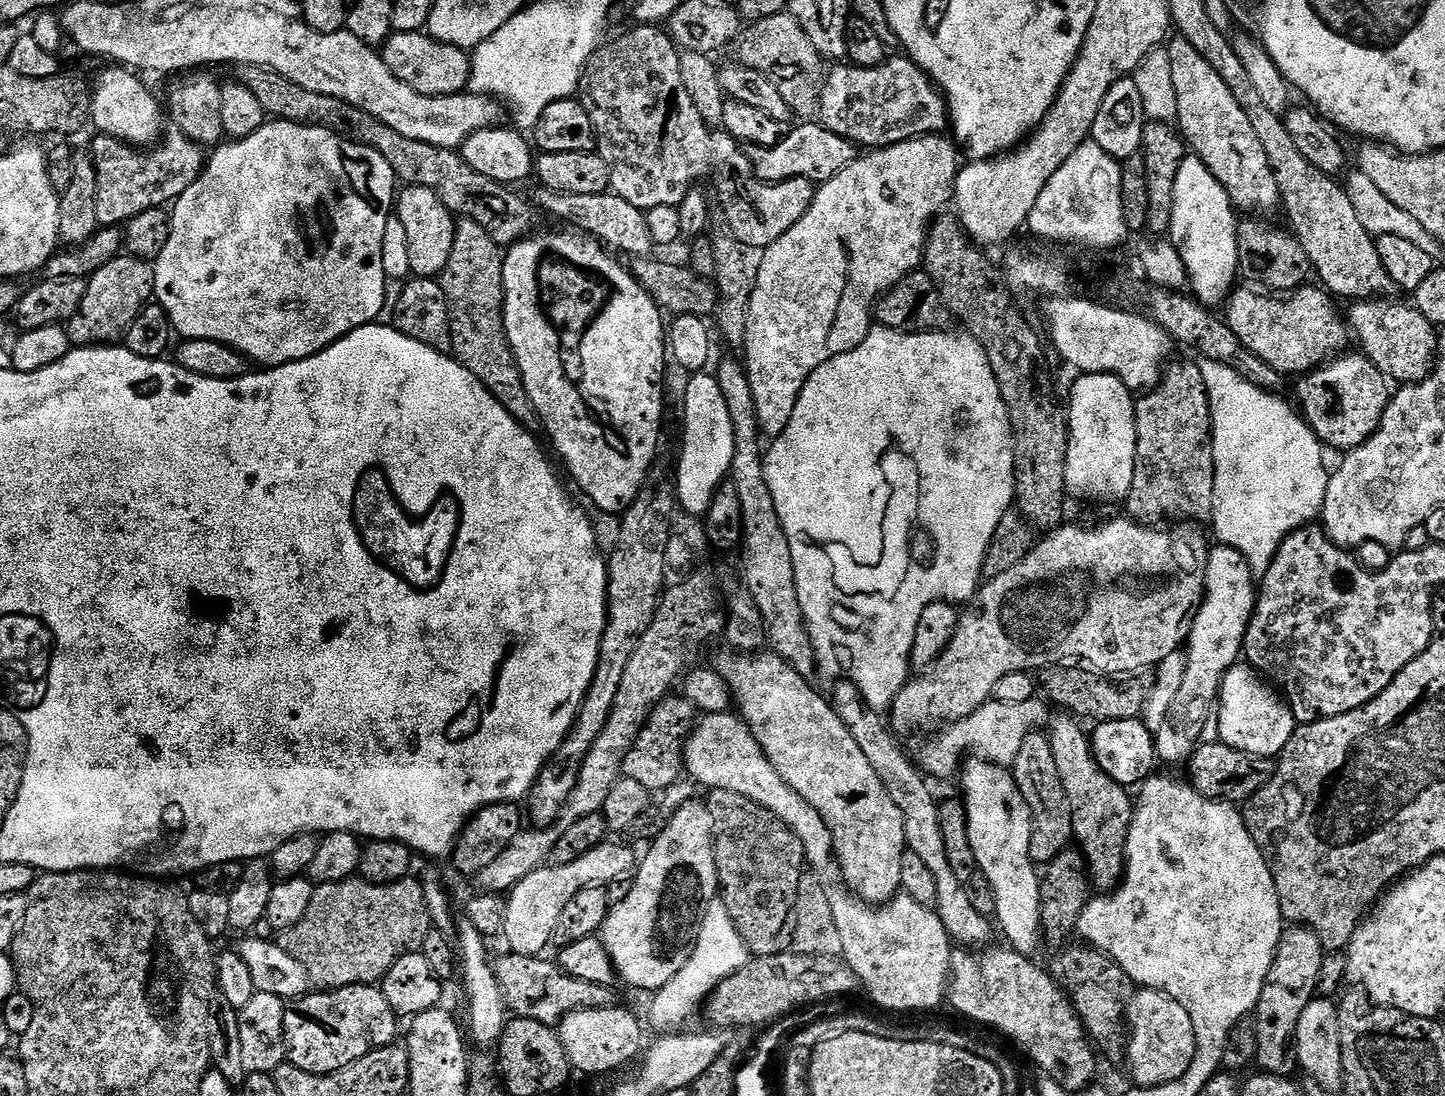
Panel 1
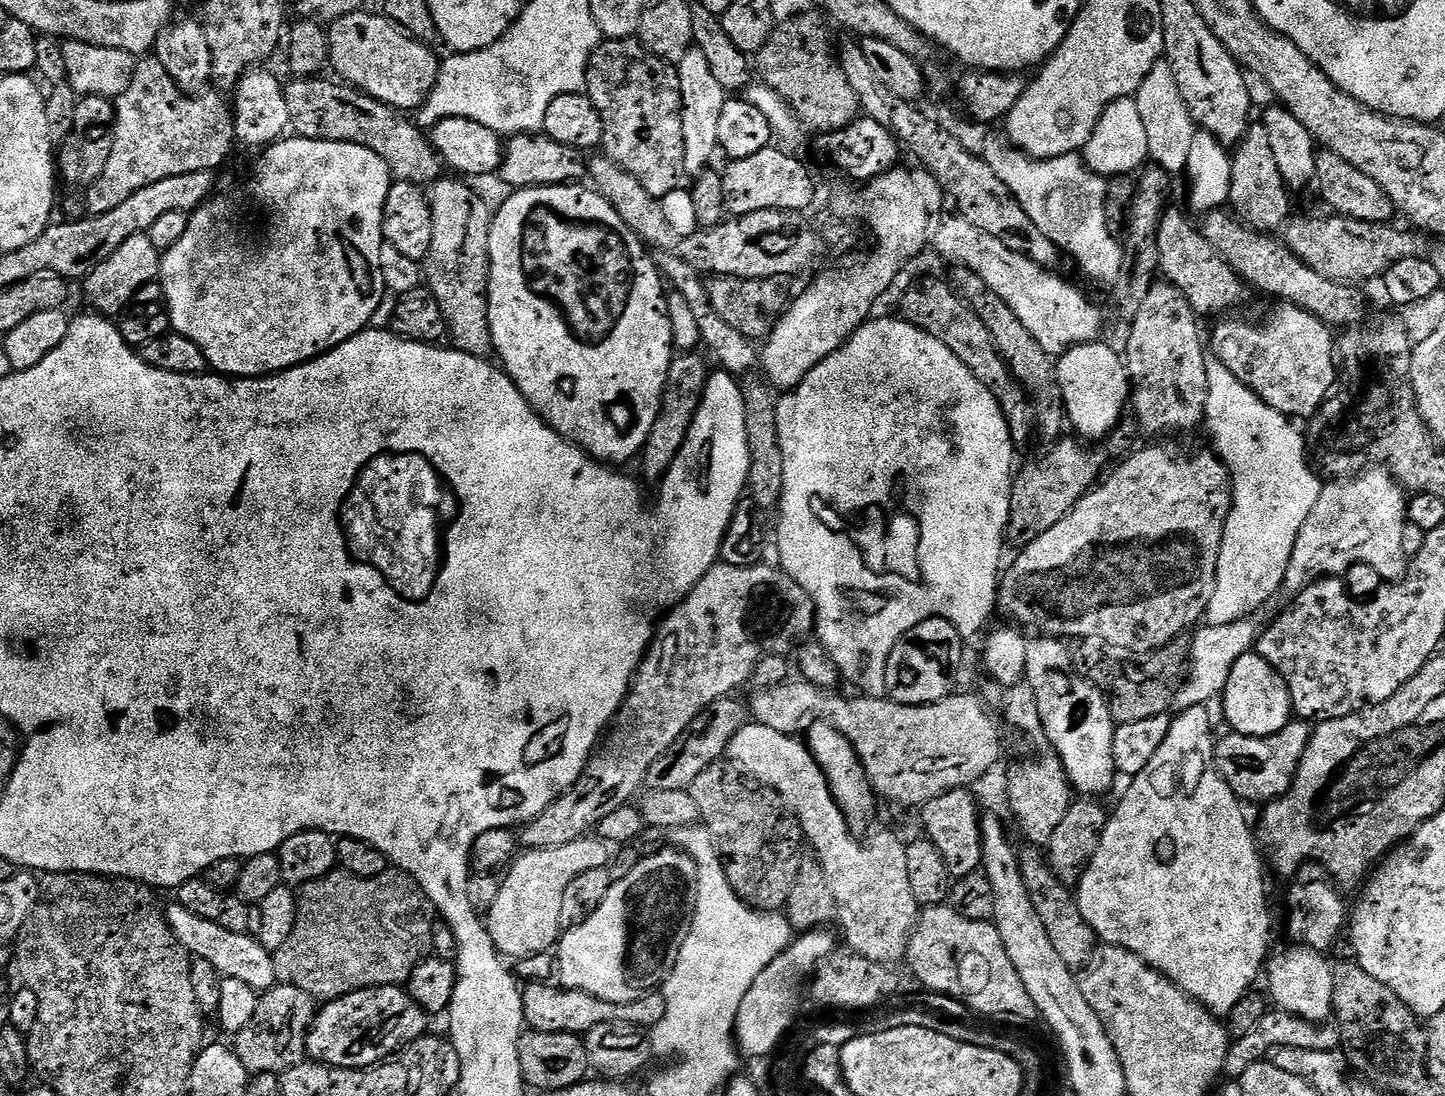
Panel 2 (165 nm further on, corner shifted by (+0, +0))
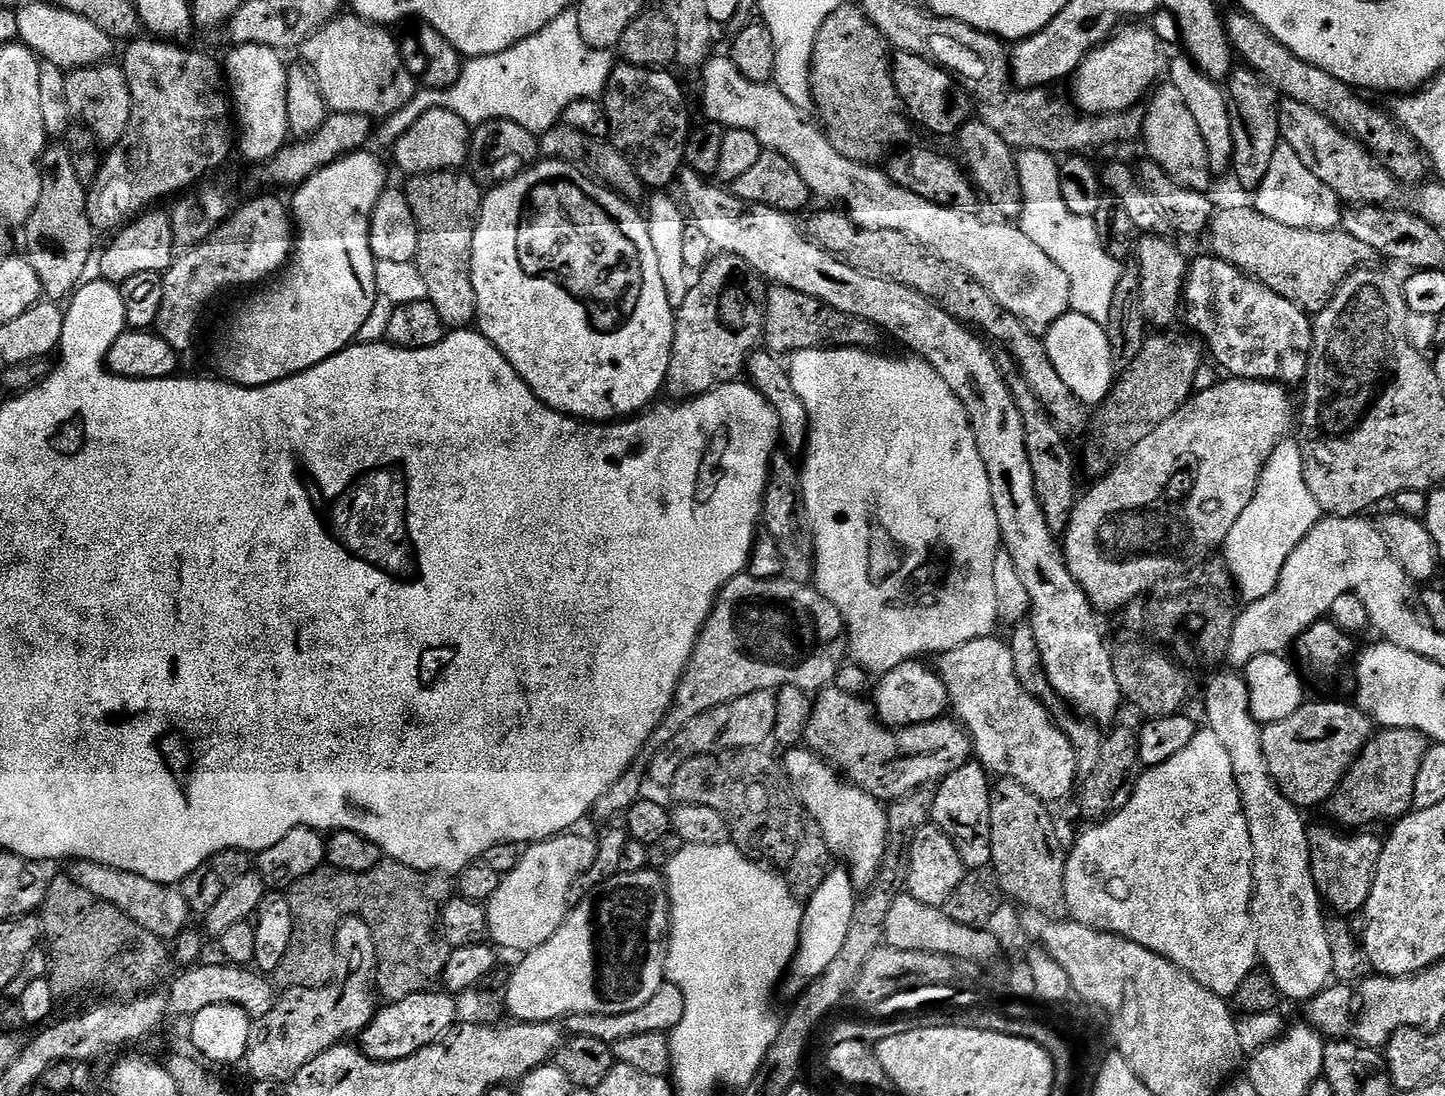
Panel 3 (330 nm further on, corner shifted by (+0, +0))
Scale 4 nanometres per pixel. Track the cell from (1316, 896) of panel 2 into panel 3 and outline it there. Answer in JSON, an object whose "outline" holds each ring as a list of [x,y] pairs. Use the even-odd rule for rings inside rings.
{"outline":[[[1314,823],[1309,827],[1310,862],[1308,865],[1314,878],[1314,886],[1319,890],[1323,903],[1329,909],[1332,907],[1333,913],[1352,918],[1363,913],[1366,902],[1370,898],[1370,890],[1374,886],[1376,863],[1384,849],[1384,840],[1376,837],[1372,833],[1375,831],[1372,830],[1356,830],[1351,834],[1345,834],[1335,827],[1332,828]]]}

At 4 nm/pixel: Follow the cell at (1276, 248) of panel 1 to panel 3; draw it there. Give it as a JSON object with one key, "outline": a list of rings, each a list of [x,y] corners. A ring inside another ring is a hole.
{"outline":[[[1240,66],[1226,81],[1226,95],[1230,110],[1230,134],[1234,138],[1230,172],[1236,175],[1242,187],[1255,190],[1259,188],[1262,178],[1266,178],[1266,170],[1270,170],[1270,158],[1274,158],[1274,150],[1282,142],[1278,93],[1257,72],[1247,66]]]}

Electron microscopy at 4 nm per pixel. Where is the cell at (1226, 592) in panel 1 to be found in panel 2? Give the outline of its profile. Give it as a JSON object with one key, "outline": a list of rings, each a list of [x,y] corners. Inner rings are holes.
{"outline":[[[1207,707],[1186,708],[1173,719],[1170,734],[1162,746],[1158,746],[1158,754],[1150,758],[1150,766],[1142,770],[1142,774],[1131,777],[1128,789],[1120,800],[1116,812],[1109,815],[1108,825],[1102,834],[1102,842],[1098,854],[1084,871],[1078,891],[1075,893],[1076,905],[1082,910],[1082,918],[1090,922],[1097,937],[1108,946],[1124,948],[1142,958],[1151,968],[1155,968],[1173,984],[1200,1004],[1207,1005],[1217,1017],[1224,1018],[1231,1008],[1238,1006],[1240,999],[1253,991],[1256,979],[1261,979],[1262,969],[1269,959],[1268,943],[1272,940],[1272,916],[1268,913],[1268,892],[1264,889],[1264,868],[1260,865],[1260,852],[1256,849],[1256,840],[1248,829],[1248,820],[1244,817],[1245,805],[1239,796],[1232,793],[1232,787],[1220,774],[1216,758],[1217,737],[1212,737],[1212,716]]]}

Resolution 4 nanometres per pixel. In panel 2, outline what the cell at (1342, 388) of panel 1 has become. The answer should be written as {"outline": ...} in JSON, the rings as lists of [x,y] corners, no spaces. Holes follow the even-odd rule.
{"outline":[[[1280,302],[1275,305],[1276,309],[1269,314],[1265,320],[1260,320],[1255,324],[1252,320],[1228,320],[1232,318],[1224,318],[1220,325],[1212,332],[1212,340],[1210,336],[1210,348],[1217,358],[1226,366],[1226,370],[1230,370],[1230,374],[1234,374],[1234,378],[1238,378],[1238,382],[1242,382],[1248,386],[1254,394],[1258,394],[1258,398],[1262,398],[1262,402],[1266,402],[1266,406],[1270,406],[1274,410],[1278,410],[1284,416],[1289,418],[1297,418],[1296,416],[1315,417],[1319,412],[1324,401],[1332,395],[1338,384],[1338,344],[1332,335],[1333,329],[1327,324],[1323,324],[1317,316],[1311,316],[1308,312],[1304,312],[1301,308],[1295,308],[1293,304]]]}

